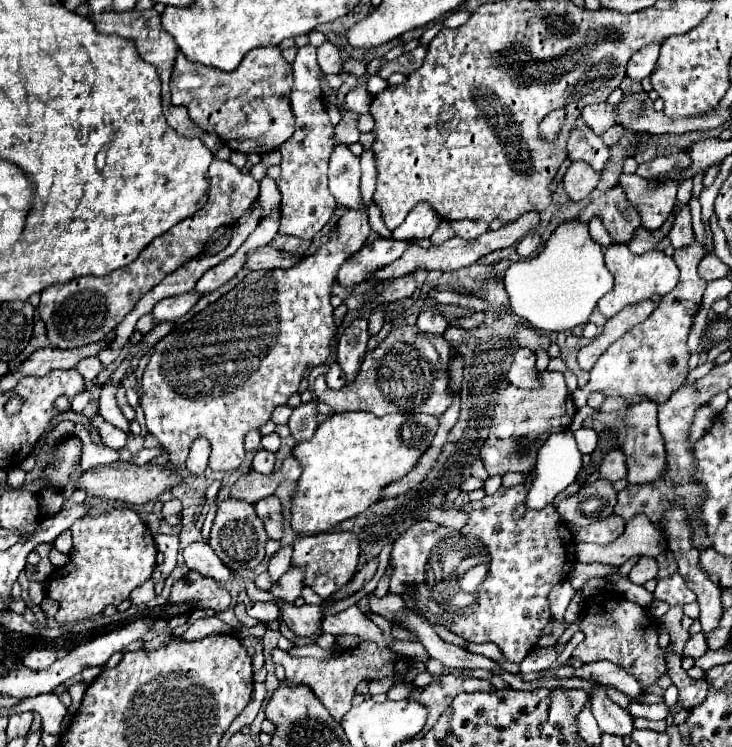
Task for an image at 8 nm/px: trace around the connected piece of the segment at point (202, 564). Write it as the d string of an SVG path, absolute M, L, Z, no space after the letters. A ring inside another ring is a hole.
M204 541L190 544L184 549L183 555L190 569L196 569L202 575L218 579L218 583L228 583L228 581L234 579L232 571L218 559L214 549ZM194 545L198 545L198 549L192 549Z

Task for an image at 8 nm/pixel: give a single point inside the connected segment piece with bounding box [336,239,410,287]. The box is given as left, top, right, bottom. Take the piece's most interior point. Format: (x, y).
(379, 253)

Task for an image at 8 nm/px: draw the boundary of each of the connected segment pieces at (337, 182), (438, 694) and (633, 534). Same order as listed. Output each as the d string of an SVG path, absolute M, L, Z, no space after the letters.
M338 145L330 157L330 193L336 203L346 209L362 209L364 201L360 195L360 159L350 153L348 147Z
M446 675L446 677L442 677L442 681L430 683L424 691L414 691L410 697L418 697L418 701L424 701L424 705L428 705L428 729L432 729L432 725L446 711L446 707L450 707L452 699L458 693L480 691L480 689L490 689L490 683L482 681L482 679Z
M634 517L626 523L626 531L610 545L596 547L592 543L576 543L576 559L582 563L604 563L620 567L630 557L658 557L666 551L664 535L646 517Z

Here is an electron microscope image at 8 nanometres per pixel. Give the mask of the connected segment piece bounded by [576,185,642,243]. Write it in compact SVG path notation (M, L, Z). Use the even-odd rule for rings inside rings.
M620 185L608 189L598 199L590 201L576 219L580 223L590 223L592 217L602 219L606 231L612 237L612 243L630 243L634 239L636 229L642 225L640 213L628 201Z

